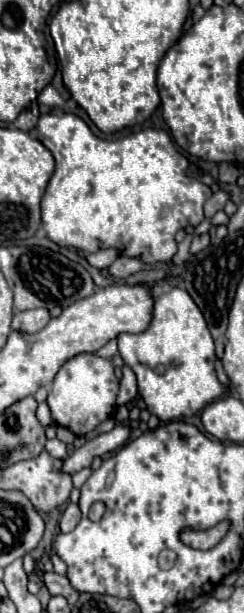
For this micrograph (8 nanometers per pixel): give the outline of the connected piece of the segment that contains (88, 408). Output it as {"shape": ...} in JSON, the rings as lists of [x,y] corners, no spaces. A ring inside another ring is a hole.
{"shape":[[[78,354],[70,358],[56,374],[50,394],[48,406],[52,410],[52,418],[58,426],[72,430],[76,436],[84,436],[92,432],[100,422],[110,418],[116,410],[116,394],[118,394],[118,378],[114,374],[114,366],[110,360],[100,358],[96,354]]]}

